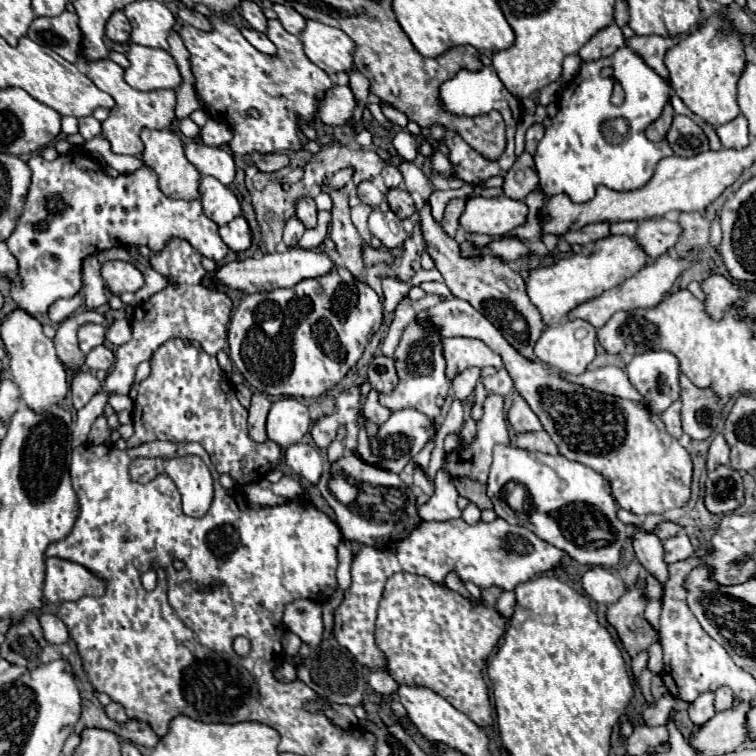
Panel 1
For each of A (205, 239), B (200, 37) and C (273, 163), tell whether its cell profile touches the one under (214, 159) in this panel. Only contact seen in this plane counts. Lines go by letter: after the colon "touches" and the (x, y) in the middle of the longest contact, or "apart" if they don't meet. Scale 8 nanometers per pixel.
A: apart
B: touches (231, 151)
C: apart

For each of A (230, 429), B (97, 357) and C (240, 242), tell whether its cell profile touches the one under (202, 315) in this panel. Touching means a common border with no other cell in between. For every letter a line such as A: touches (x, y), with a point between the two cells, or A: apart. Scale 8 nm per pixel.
A: touches (164, 343)
B: touches (114, 361)
C: apart

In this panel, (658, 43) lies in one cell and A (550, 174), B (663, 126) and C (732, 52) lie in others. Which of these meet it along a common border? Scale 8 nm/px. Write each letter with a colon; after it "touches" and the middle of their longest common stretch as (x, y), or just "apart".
A: touches (647, 65)
B: apart
C: touches (664, 62)

